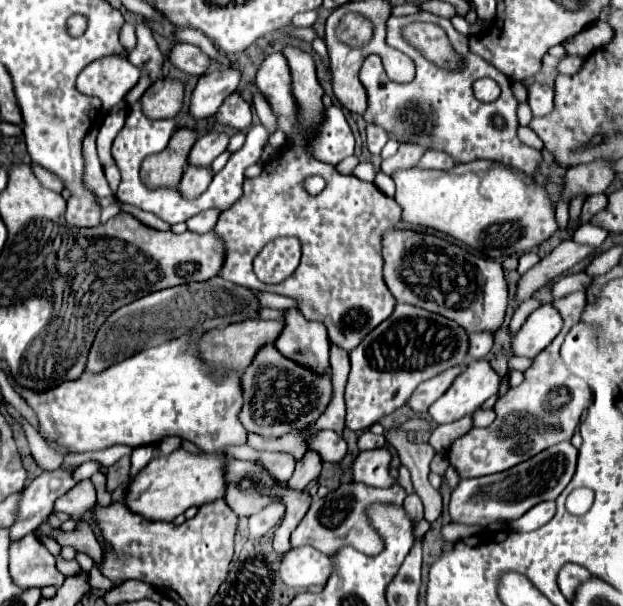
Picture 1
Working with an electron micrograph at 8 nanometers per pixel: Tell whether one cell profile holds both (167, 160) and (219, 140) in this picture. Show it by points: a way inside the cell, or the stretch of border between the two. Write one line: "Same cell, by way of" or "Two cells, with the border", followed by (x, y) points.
Two cells, with the border (188, 164), (191, 148), (195, 145), (195, 142), (199, 137)

